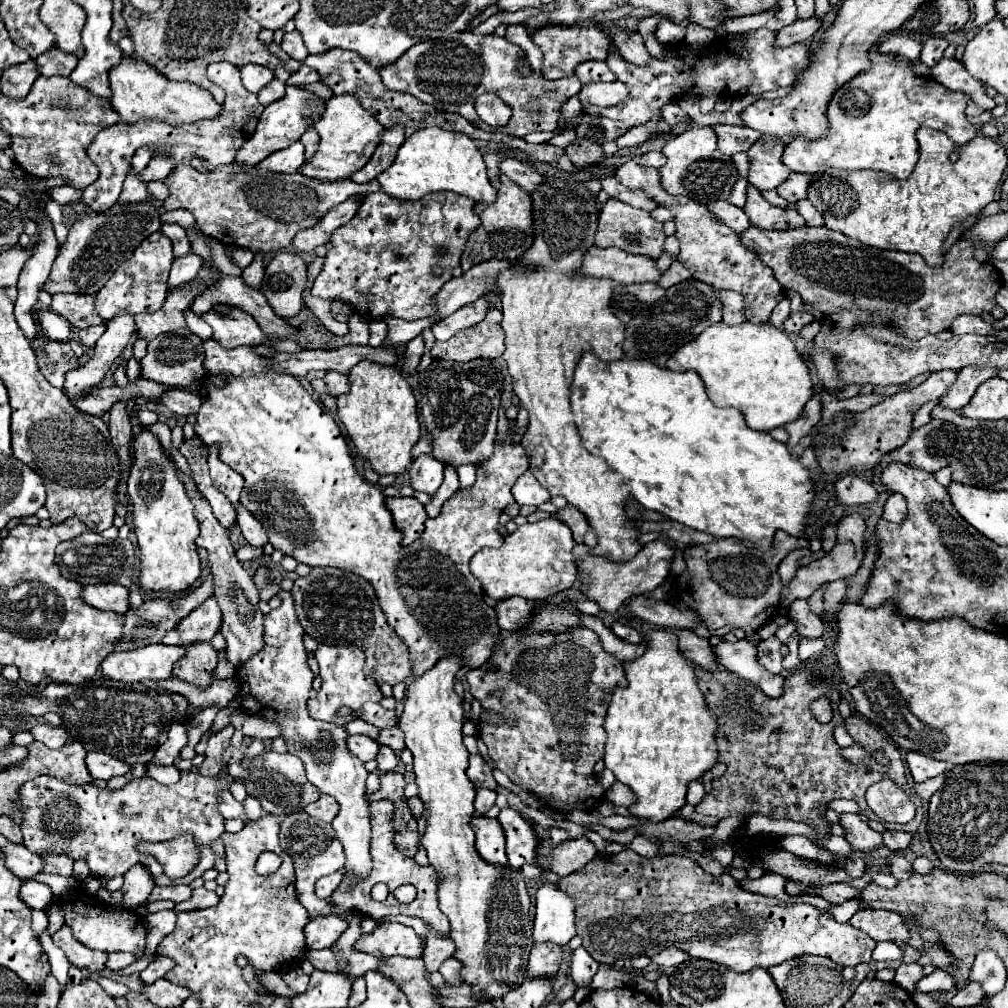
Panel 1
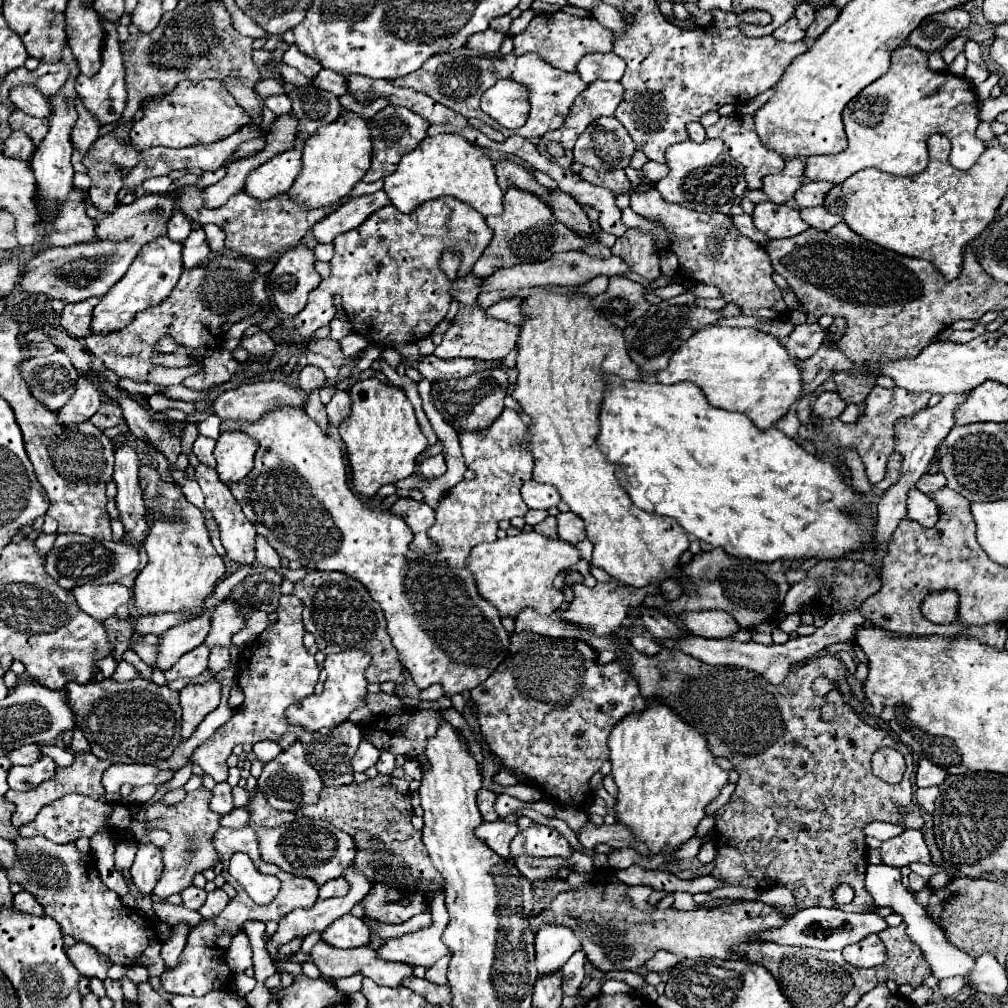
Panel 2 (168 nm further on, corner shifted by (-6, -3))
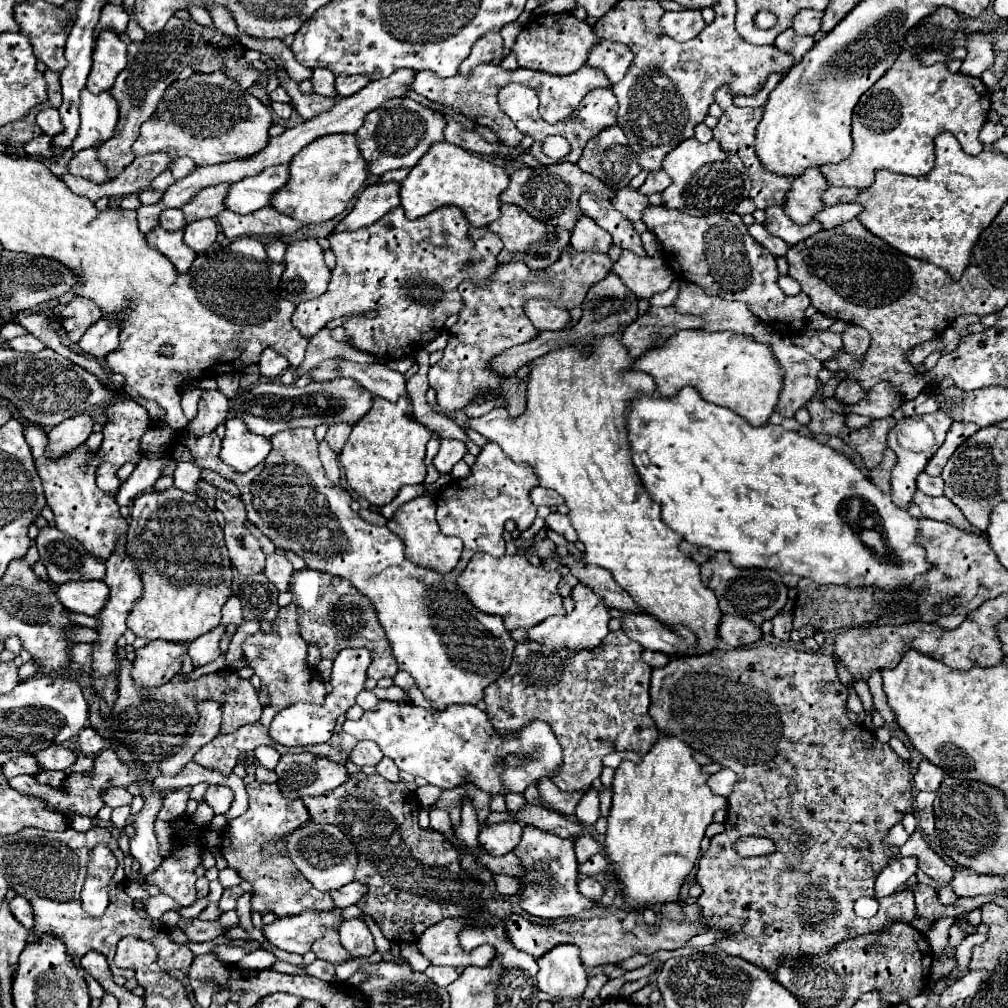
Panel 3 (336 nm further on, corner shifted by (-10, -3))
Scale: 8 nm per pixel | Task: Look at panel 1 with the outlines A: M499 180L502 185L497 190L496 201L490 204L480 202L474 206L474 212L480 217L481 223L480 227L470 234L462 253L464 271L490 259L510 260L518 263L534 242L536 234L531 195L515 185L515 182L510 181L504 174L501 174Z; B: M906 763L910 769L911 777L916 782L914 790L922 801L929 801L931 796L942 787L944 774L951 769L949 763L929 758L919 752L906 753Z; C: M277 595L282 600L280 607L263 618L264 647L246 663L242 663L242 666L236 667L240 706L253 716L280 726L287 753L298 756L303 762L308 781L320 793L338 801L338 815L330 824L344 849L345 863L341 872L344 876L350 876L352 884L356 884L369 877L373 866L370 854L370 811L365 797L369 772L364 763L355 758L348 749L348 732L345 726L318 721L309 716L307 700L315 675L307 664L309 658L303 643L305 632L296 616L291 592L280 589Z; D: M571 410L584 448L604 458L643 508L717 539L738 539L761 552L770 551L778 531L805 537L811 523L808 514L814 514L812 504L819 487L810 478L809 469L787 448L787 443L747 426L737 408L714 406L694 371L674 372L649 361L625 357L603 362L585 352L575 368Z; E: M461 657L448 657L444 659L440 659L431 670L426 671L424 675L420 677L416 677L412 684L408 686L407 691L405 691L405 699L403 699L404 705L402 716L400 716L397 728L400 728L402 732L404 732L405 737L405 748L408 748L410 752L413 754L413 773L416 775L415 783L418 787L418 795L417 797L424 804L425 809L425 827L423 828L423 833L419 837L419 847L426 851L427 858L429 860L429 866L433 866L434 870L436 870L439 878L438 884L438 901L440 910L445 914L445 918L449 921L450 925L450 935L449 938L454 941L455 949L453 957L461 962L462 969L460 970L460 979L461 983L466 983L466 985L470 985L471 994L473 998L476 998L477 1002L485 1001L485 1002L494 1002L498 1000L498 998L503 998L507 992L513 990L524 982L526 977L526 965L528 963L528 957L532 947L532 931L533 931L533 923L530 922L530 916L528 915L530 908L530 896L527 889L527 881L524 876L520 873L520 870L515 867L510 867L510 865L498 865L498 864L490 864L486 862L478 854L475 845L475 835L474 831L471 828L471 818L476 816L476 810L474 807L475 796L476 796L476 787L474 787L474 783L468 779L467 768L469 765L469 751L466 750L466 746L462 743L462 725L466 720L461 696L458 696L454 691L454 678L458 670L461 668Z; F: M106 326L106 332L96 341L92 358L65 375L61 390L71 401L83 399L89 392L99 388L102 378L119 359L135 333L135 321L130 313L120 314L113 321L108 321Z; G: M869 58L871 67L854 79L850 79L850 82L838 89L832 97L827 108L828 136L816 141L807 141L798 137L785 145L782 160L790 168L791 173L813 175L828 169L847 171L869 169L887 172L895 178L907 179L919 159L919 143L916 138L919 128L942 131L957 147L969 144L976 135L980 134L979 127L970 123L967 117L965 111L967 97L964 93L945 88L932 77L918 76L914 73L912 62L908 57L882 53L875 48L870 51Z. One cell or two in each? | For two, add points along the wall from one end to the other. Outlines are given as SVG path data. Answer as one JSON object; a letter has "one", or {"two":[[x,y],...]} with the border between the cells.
{"A":"one","B":{"two":[[943,775],[939,774],[916,783]]},"C":"one","D":"one","E":"one","F":"one","G":"one"}

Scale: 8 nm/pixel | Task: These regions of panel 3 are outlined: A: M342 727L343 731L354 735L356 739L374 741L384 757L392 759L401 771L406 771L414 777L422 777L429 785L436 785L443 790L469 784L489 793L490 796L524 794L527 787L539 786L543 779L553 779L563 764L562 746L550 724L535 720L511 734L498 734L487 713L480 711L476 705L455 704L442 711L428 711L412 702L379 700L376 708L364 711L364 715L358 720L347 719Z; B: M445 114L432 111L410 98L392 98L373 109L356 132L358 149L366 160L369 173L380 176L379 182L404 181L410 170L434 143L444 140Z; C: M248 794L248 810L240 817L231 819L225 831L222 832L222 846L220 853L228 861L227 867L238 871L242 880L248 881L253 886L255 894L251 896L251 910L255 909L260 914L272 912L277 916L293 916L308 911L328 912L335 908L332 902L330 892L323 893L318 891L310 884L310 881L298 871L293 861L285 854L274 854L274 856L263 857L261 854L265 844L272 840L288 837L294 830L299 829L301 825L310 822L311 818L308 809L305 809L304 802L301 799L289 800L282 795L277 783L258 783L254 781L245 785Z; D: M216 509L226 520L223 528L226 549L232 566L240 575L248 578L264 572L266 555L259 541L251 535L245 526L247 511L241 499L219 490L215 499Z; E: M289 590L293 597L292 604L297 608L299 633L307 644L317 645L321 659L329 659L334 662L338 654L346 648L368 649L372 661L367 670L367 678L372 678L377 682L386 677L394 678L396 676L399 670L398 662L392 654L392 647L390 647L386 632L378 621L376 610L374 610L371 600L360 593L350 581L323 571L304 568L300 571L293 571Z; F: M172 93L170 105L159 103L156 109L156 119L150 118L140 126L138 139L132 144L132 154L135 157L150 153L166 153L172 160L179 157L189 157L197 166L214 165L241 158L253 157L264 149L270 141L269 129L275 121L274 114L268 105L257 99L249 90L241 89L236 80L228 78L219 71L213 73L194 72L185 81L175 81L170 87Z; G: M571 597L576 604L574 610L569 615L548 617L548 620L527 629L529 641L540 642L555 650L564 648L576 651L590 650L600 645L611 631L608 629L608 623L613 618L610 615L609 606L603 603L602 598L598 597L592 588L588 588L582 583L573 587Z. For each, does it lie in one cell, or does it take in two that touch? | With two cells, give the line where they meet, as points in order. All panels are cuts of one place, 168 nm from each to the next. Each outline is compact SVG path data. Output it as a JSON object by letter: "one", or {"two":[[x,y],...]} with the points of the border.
{"A":"one","B":{"two":[[410,168],[390,169],[380,176]]},"C":"one","D":"one","E":"one","F":"one","G":"one"}

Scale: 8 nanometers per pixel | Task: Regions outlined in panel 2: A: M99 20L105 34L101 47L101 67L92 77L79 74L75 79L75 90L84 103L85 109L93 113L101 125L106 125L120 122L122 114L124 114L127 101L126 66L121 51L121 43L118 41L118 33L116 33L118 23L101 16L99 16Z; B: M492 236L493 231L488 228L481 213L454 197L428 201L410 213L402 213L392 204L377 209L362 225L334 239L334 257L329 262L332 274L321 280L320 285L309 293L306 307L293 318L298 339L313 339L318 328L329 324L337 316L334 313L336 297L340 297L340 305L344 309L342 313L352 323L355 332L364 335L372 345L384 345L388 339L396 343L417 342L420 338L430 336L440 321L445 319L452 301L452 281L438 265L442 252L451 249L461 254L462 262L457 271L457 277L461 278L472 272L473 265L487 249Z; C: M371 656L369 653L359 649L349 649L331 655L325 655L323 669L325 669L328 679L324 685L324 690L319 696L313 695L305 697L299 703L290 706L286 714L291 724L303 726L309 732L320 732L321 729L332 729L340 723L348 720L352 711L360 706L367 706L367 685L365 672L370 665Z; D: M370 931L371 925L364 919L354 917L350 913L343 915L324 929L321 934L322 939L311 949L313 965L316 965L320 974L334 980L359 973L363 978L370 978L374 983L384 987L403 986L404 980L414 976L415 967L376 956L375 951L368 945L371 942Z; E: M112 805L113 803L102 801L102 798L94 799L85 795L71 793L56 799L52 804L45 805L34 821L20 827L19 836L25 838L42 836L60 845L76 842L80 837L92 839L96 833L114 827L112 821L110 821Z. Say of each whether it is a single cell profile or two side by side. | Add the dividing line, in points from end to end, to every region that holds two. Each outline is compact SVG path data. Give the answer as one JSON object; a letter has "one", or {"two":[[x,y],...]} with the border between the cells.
{"A":"one","B":"one","C":"one","D":{"two":[[321,940],[323,939],[336,948],[367,945]]},"E":"one"}

